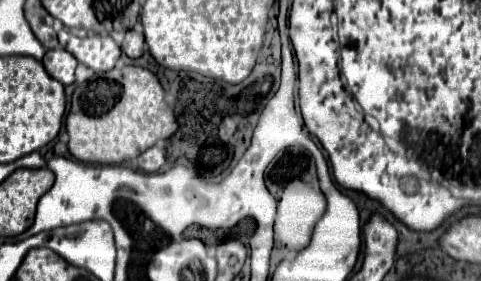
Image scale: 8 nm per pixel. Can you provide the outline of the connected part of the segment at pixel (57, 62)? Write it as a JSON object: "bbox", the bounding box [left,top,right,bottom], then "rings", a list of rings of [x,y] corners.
{"bbox":[42,47,78,85],"rings":[[[56,47],[52,51],[46,51],[44,59],[42,59],[46,71],[60,81],[62,85],[72,85],[74,83],[74,69],[78,65],[78,61],[62,47]]]}

